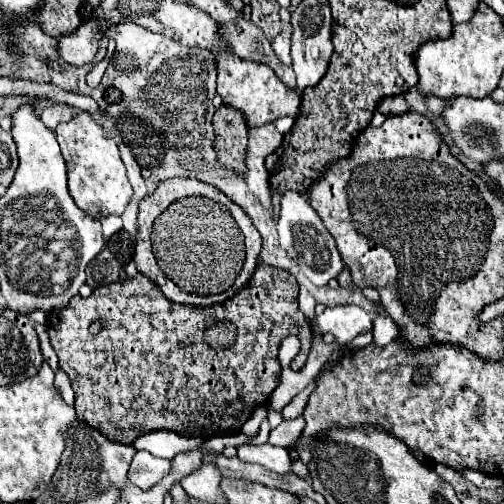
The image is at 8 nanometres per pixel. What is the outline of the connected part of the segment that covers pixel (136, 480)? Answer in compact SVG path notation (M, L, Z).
M137 451L129 469L129 481L141 489L151 489L157 485L171 469L171 461L159 459L149 451Z

